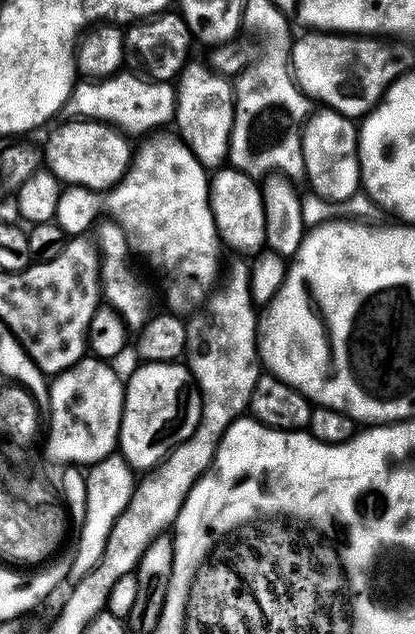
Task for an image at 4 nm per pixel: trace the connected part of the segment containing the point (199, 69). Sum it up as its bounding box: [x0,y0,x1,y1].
[177,62,236,173]

